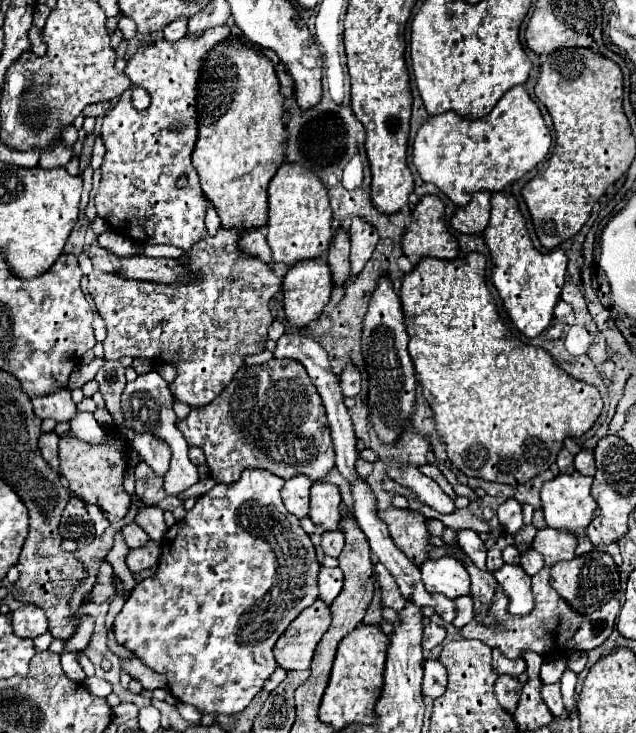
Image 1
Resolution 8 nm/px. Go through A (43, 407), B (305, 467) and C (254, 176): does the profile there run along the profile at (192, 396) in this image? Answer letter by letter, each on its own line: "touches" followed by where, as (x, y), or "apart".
A: apart
B: touches (220, 391)
C: touches (231, 229)

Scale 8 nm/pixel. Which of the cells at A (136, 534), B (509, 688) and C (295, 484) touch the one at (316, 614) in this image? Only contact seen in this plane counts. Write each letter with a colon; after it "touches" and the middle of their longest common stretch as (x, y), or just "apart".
A: apart
B: apart
C: apart

